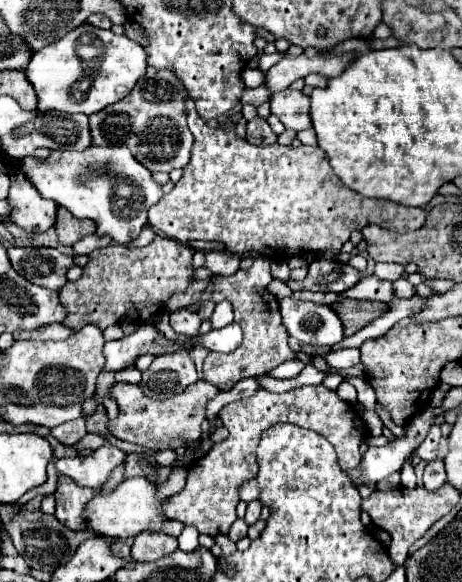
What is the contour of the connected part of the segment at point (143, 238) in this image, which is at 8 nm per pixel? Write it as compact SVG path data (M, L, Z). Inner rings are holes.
M144 226L142 232L138 234L138 238L130 240L130 242L126 244L126 248L140 248L140 246L146 246L152 238L154 238L154 230L152 230L150 226Z

